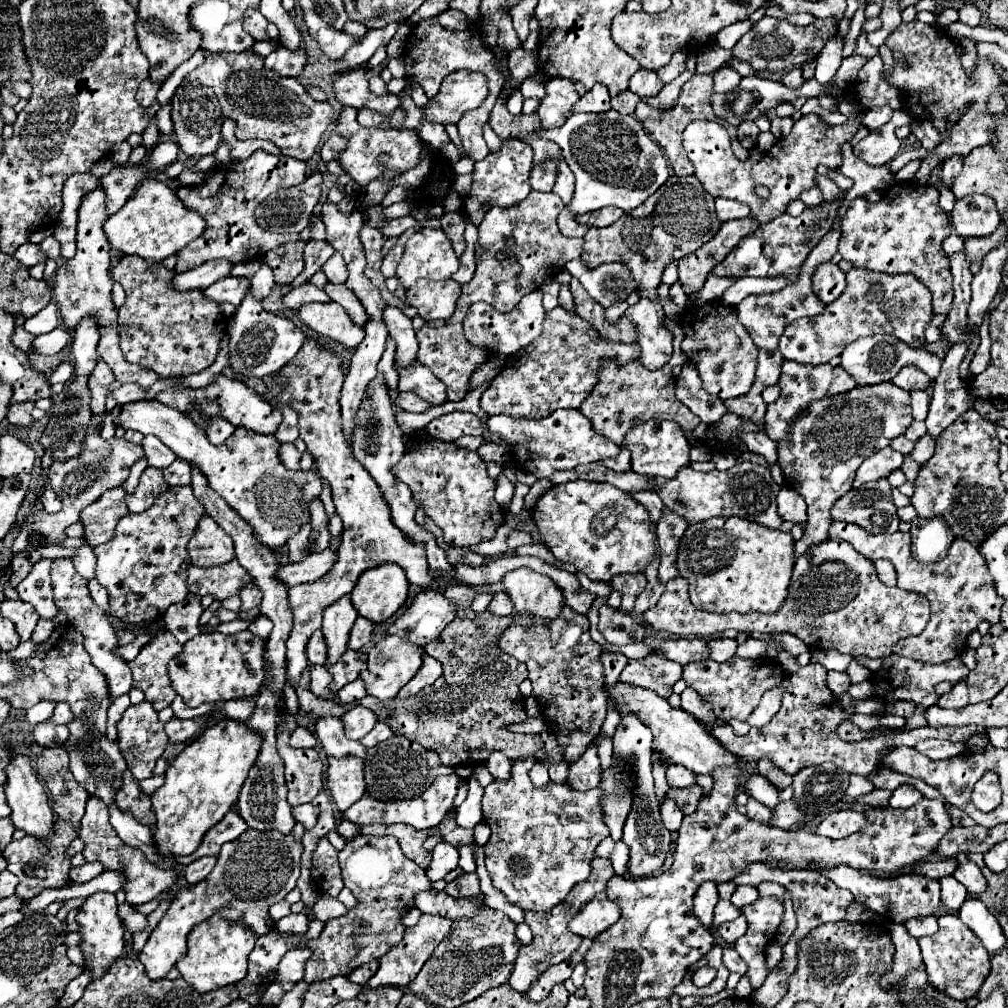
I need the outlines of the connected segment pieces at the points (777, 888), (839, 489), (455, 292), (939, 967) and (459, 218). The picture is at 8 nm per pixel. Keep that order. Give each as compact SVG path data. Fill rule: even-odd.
M760 883L758 887L758 893L764 897L764 895L774 895L774 897L778 897L778 899L782 899L784 897L784 893L782 893L782 885L778 885L778 883Z
M878 383L878 385L868 385L868 387L856 387L856 389L852 389L852 391L848 391L848 393L840 393L840 395L834 395L834 397L828 397L828 399L820 399L820 401L814 401L814 403L810 403L810 407L806 409L806 413L802 413L800 415L800 419L792 425L792 429L790 429L790 441L780 441L778 443L778 453L780 453L780 467L782 467L782 473L784 473L784 479L786 479L786 483L794 489L794 491L798 491L804 499L806 499L806 505L808 505L808 521L806 521L806 529L804 529L804 535L802 535L802 539L794 545L794 559L798 559L806 549L810 549L810 547L814 547L814 545L820 545L822 541L828 541L830 539L830 535L828 535L828 529L830 529L830 523L832 523L832 517L830 517L830 507L844 495L844 493L848 493L850 491L850 487L852 487L852 479L854 479L854 473L856 473L856 469L860 467L860 463L866 459L866 457L870 457L870 455L874 455L878 449L884 449L884 447L878 447L878 445L888 445L888 441L892 441L894 437L898 437L898 435L904 435L904 431L908 429L908 425L912 423L912 413L910 413L910 393L908 391L904 391L902 387L896 387L894 383ZM870 425L876 425L876 435L872 435L870 437ZM852 435L860 441L860 445L862 447L852 447Z
M454 279L418 281L406 291L406 295L424 321L436 321L454 313L456 299L460 297L460 285Z
M940 915L938 925L940 929L934 935L918 939L928 981L938 993L944 993L950 999L970 999L976 995L984 977L990 971L990 955L980 943L980 939L958 919L958 915Z
M462 211L444 213L444 217L442 217L442 231L452 241L452 247L454 247L458 257L466 249L466 241L464 241L464 227L466 227L466 223L468 223L466 221L466 213L462 213Z

